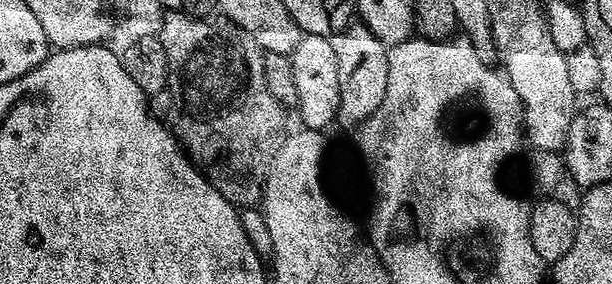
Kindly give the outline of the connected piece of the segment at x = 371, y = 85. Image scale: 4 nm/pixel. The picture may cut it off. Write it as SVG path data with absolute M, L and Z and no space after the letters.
M361 21L352 22L340 31L334 44L337 53L337 81L341 85L339 114L346 120L361 119L385 101L385 89L389 89L388 44L373 37L371 30Z

